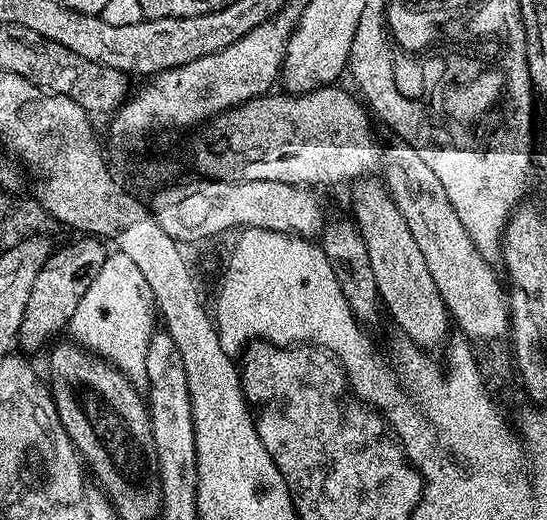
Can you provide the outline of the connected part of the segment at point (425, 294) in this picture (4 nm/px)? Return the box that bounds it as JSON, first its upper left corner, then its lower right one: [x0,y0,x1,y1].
[350,179,452,350]

